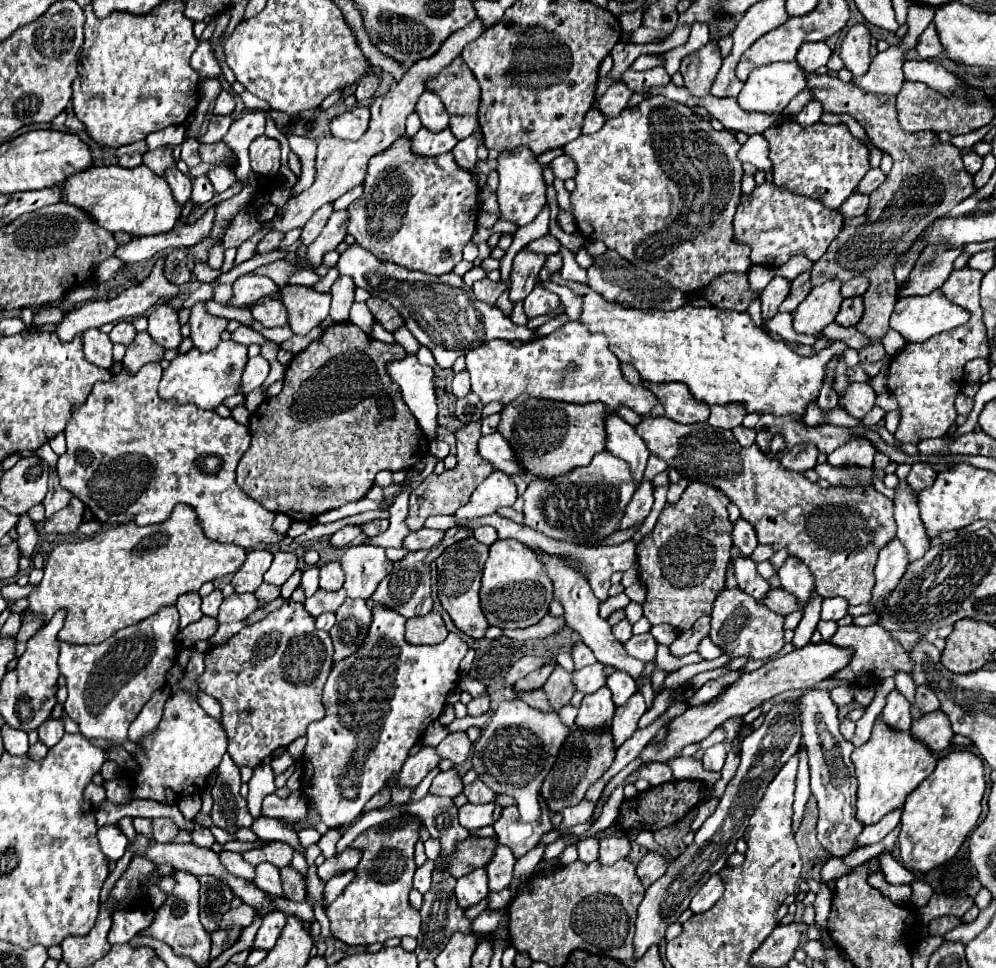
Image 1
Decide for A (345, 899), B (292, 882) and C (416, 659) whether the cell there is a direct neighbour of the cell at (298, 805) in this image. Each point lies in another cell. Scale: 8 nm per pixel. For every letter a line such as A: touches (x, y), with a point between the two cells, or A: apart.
A: apart
B: apart
C: touches (305, 800)

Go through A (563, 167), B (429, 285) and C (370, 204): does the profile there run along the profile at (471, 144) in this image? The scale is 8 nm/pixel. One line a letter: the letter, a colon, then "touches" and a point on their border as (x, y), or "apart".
A: apart
B: apart
C: touches (457, 164)

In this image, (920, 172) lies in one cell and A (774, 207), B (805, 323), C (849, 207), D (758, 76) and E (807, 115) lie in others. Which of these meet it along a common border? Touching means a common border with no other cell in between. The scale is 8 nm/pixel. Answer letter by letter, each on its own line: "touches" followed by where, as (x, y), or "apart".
A: touches (830, 243)
B: touches (831, 279)
C: touches (868, 203)
D: touches (804, 80)
E: touches (819, 103)

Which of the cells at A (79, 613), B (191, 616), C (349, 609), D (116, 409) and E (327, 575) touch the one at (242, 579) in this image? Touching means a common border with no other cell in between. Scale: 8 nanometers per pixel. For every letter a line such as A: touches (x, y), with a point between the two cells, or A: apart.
A: touches (242, 563)
B: apart
C: apart
D: touches (257, 547)
E: apart

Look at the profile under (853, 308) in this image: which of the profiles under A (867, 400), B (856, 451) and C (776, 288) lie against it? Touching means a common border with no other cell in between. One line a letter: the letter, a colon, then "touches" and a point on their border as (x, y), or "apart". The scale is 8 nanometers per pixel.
A: apart
B: apart
C: apart

